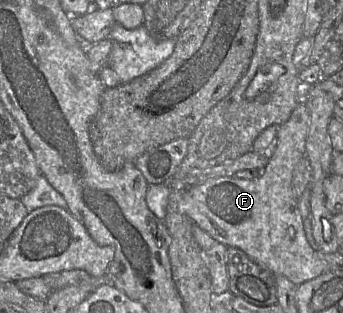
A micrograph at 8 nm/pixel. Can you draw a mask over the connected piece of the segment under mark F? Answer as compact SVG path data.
M302 100L290 118L279 125L270 159L259 178L212 178L188 188L181 196L183 212L211 237L227 247L241 249L258 265L275 276L288 278L297 286L327 272L307 241L299 202L292 187L294 168L306 155L309 123L310 113Z

